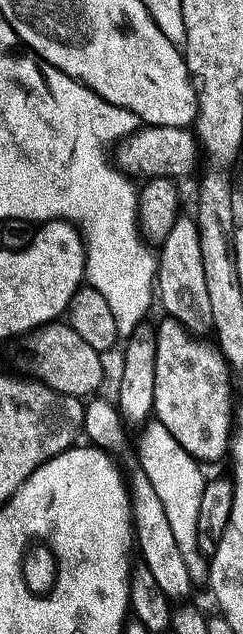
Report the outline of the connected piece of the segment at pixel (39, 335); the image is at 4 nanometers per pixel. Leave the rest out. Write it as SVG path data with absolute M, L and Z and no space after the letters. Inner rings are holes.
M51 324L35 330L33 334L25 339L26 350L30 353L30 362L34 365L37 381L43 382L48 388L52 388L57 394L63 394L69 398L81 398L83 400L93 399L103 392L102 385L106 382L106 361L103 355L96 352L68 324Z

